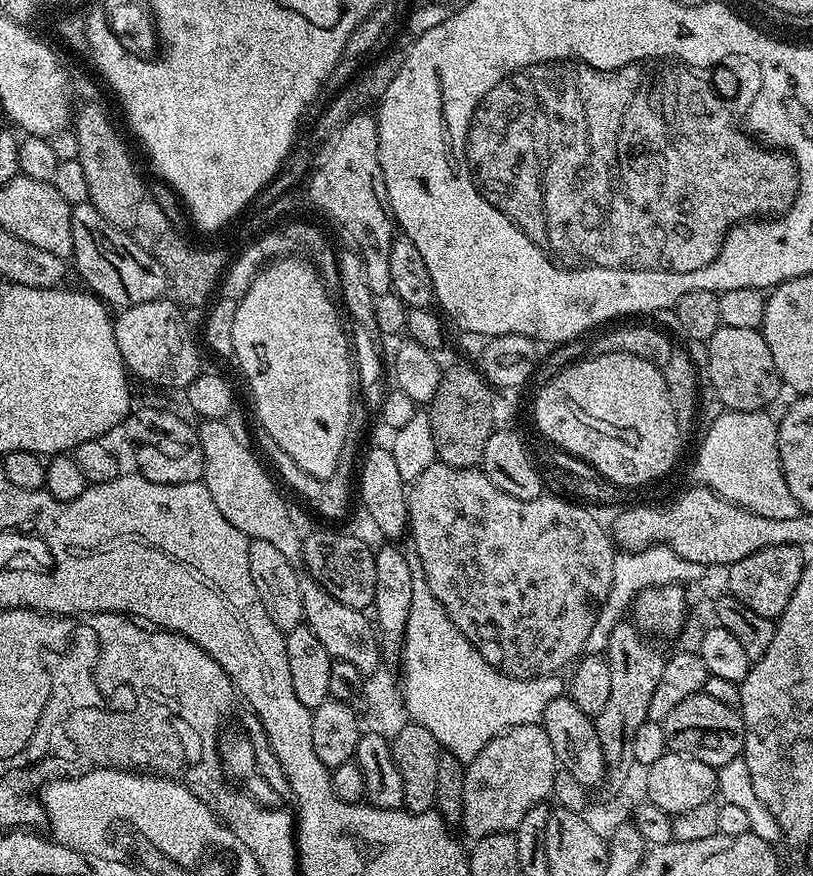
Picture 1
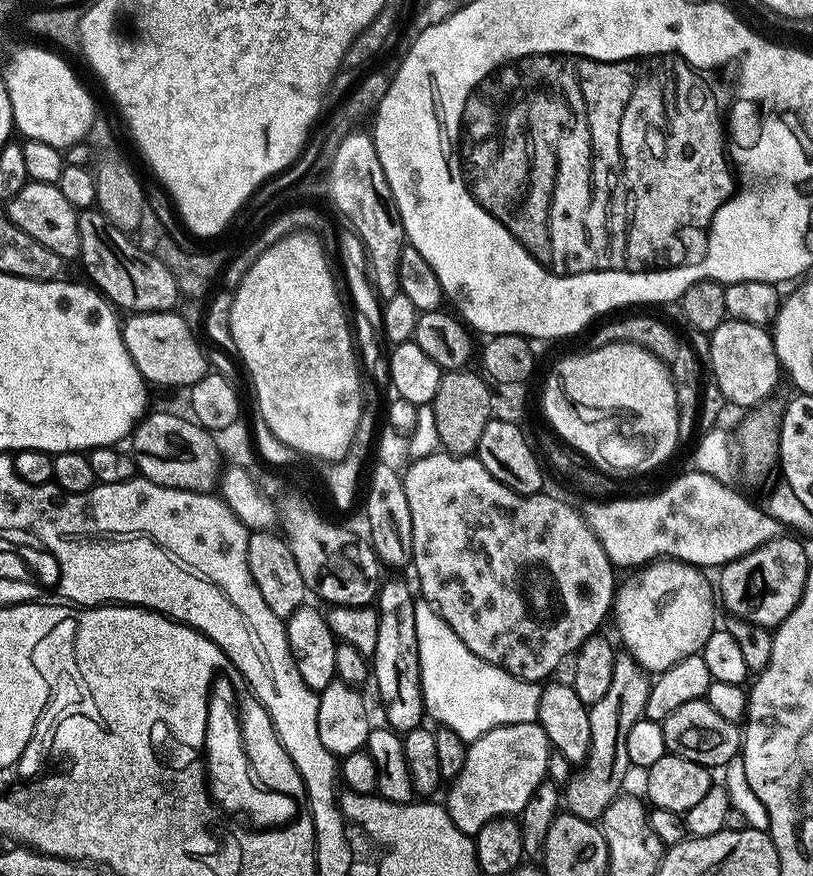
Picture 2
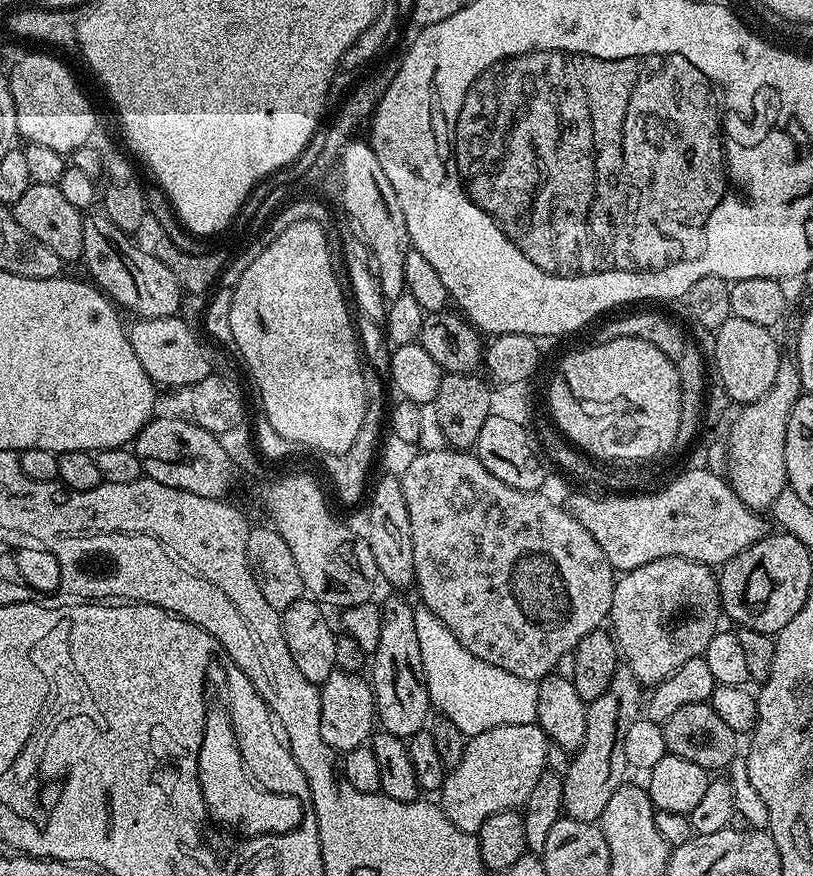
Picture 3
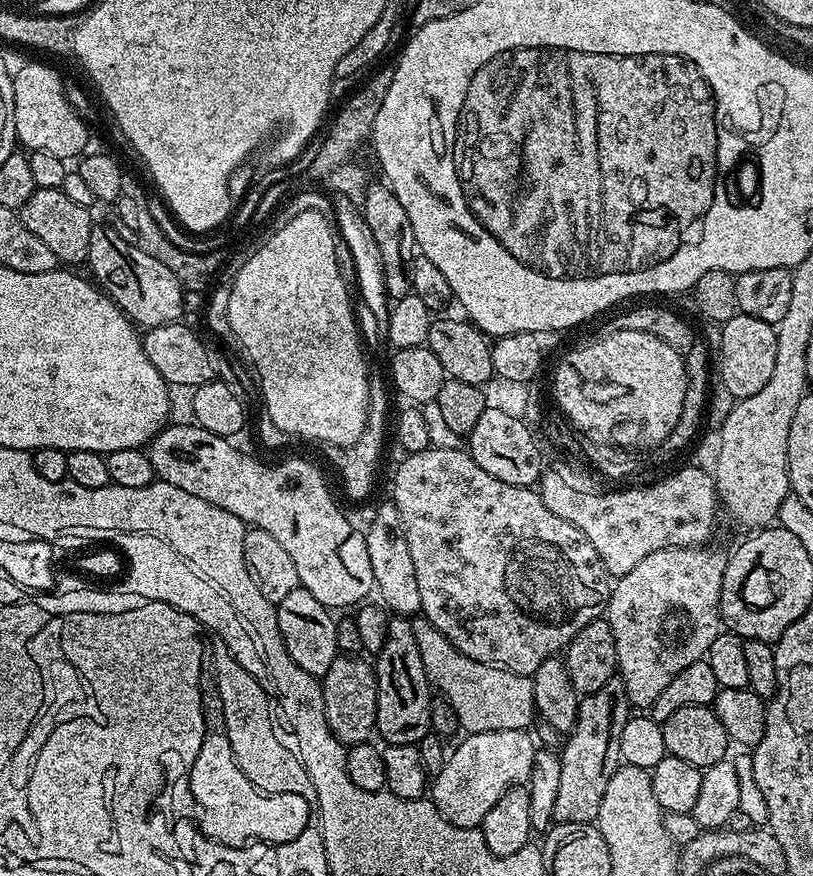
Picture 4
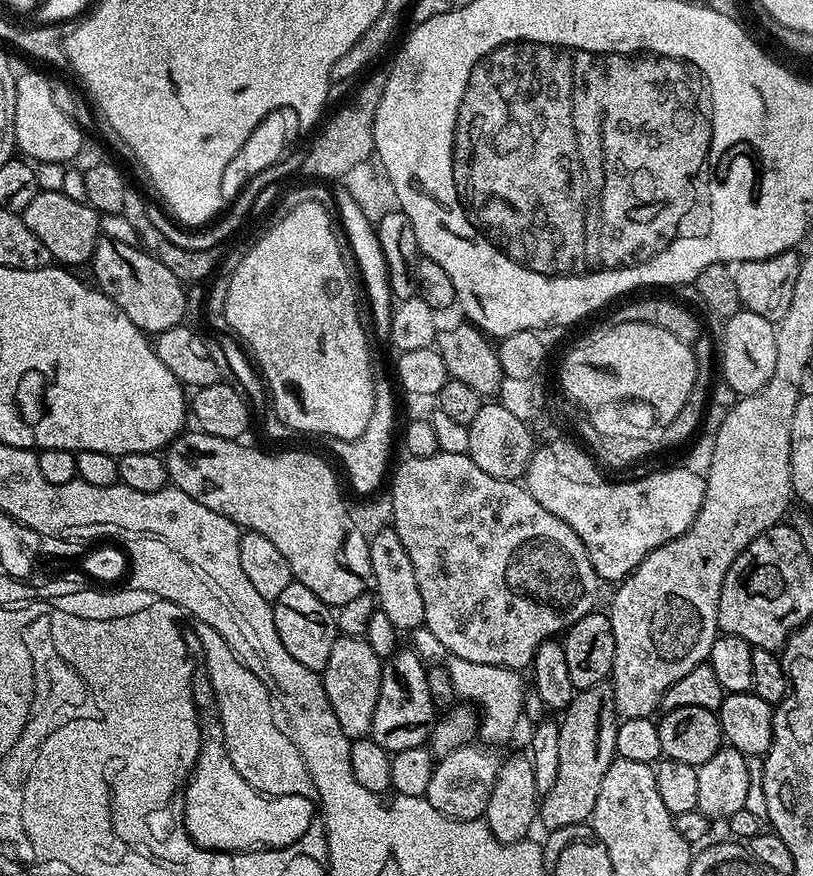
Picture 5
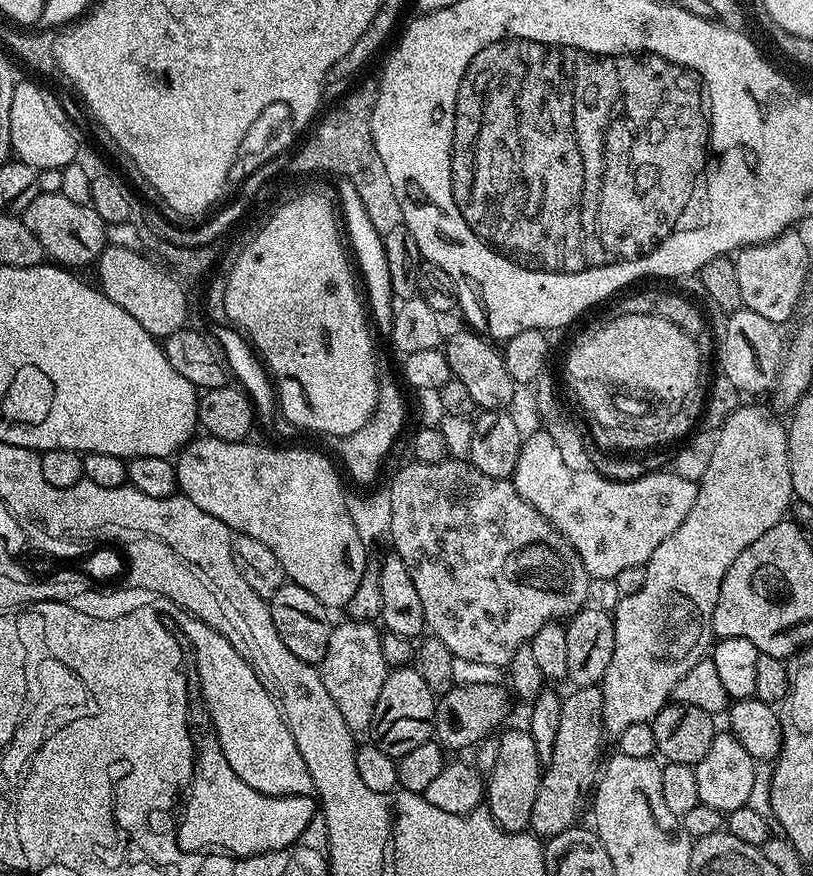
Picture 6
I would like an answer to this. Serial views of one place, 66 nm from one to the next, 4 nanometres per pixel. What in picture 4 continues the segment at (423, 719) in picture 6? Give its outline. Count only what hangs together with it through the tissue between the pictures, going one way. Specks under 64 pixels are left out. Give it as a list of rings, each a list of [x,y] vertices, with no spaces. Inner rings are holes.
[[[393,615],[388,621],[382,650],[375,657],[376,670],[376,727],[385,745],[415,744],[429,735],[430,706],[434,695],[433,685],[422,666],[422,654],[418,654],[418,642],[414,639],[412,620],[406,616]]]

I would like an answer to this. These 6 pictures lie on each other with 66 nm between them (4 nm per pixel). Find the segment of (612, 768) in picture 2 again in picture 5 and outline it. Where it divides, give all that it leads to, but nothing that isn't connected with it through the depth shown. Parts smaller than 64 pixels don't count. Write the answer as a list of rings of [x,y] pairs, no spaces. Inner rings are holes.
[[[605,682],[598,686],[590,686],[589,688],[581,688],[573,695],[571,702],[567,708],[563,709],[562,715],[559,717],[558,723],[560,733],[558,734],[558,778],[554,778],[554,786],[550,786],[548,792],[543,793],[542,799],[538,805],[538,820],[542,825],[545,824],[545,829],[565,828],[566,826],[574,826],[575,824],[583,824],[591,821],[592,811],[594,810],[594,802],[598,802],[598,789],[602,786],[602,777],[605,776],[606,770],[612,765],[613,760],[617,759],[616,755],[616,725],[618,723],[618,713],[616,711],[616,703],[614,702],[614,690],[611,683]]]

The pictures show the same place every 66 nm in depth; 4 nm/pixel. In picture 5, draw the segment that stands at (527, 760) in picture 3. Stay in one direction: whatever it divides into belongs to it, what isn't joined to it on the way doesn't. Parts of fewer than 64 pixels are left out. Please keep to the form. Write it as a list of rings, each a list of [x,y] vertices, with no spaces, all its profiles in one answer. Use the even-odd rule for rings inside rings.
[[[476,742],[467,744],[439,757],[432,769],[426,798],[430,806],[434,806],[434,810],[455,820],[480,820],[490,802],[490,794],[498,778],[501,757],[496,757],[488,748],[479,748],[478,744]]]

